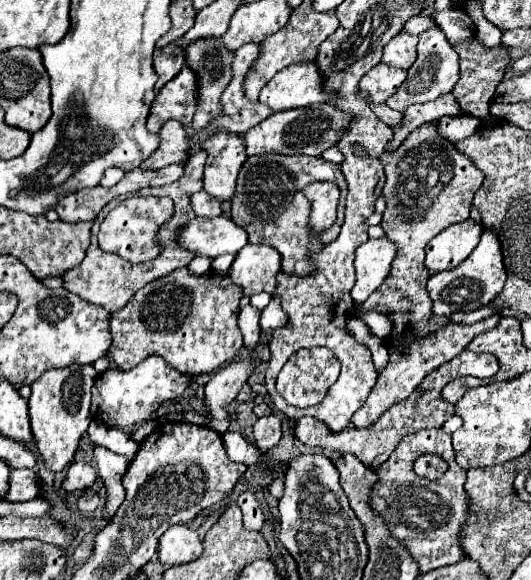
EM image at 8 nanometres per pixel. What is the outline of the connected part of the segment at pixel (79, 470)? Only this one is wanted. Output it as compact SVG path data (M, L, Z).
M74 461L66 473L62 489L66 493L76 493L92 487L94 481L96 481L96 469L84 461Z

